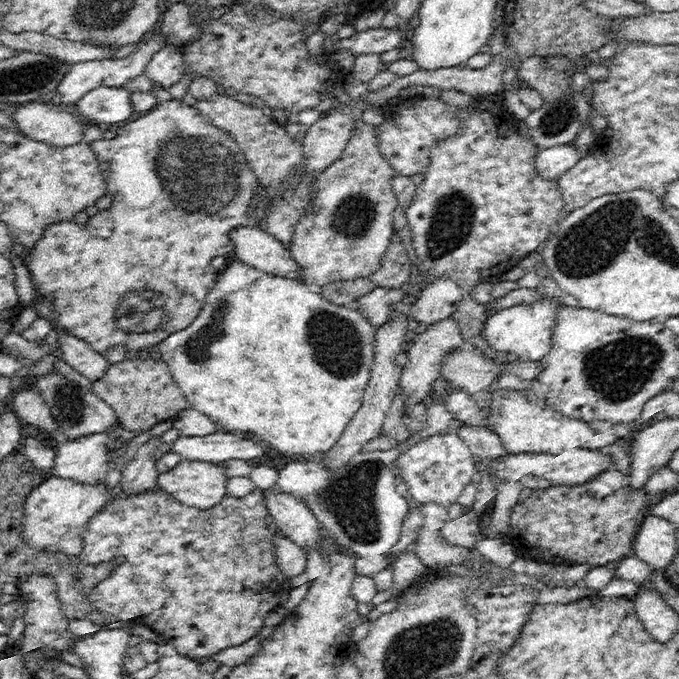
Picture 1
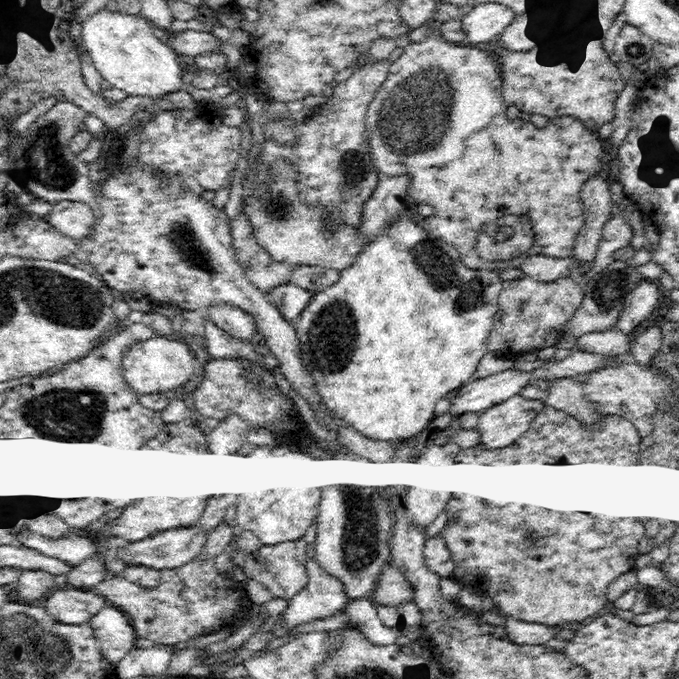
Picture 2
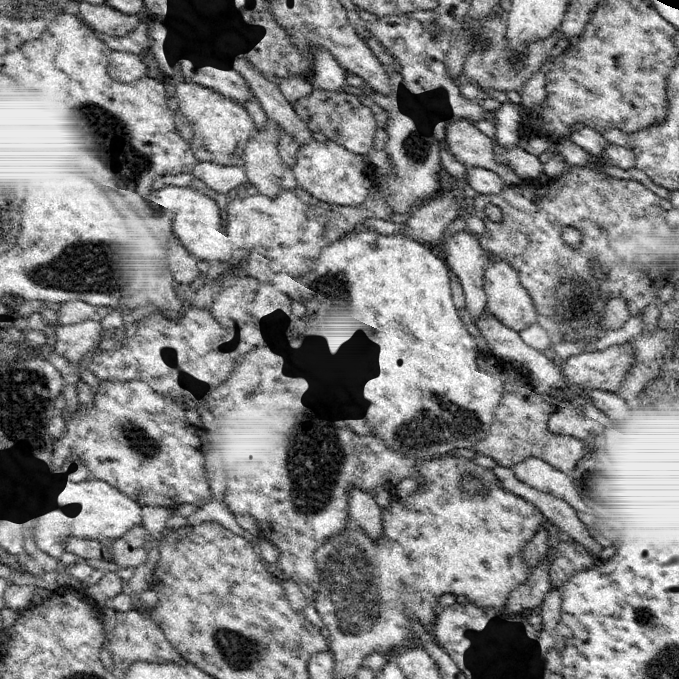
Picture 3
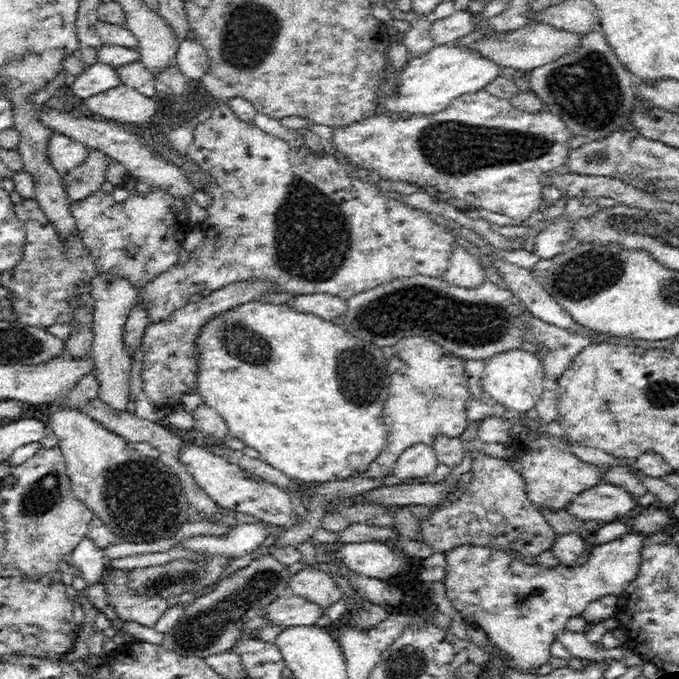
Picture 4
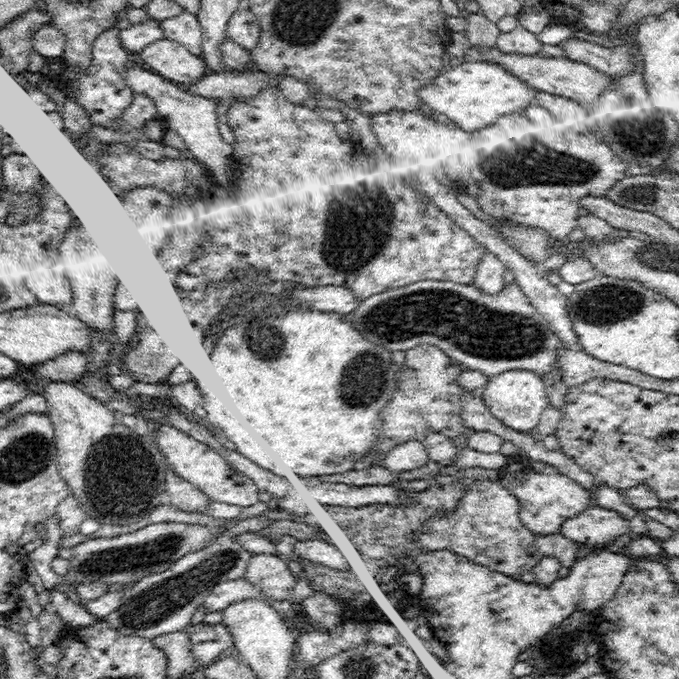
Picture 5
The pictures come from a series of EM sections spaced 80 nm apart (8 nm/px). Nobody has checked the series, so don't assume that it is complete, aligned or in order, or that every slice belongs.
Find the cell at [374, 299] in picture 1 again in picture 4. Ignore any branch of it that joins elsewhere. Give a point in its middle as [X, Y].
[327, 307]

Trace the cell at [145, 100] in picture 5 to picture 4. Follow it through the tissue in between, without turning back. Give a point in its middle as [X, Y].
[88, 179]

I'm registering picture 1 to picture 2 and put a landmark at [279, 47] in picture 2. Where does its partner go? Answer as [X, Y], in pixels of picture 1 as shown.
[301, 61]

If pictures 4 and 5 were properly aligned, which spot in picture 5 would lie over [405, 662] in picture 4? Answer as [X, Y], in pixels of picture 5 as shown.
[361, 665]

